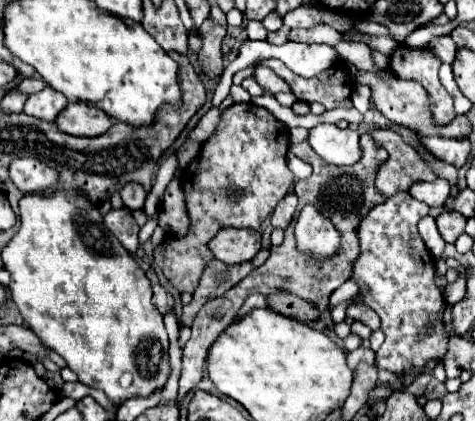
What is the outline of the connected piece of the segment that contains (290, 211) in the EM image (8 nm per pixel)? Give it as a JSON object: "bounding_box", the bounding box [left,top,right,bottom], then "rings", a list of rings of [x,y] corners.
{"bounding_box":[270,194,298,230],"rings":[[[286,194],[286,196],[280,200],[280,204],[276,206],[276,210],[274,210],[272,218],[270,218],[272,226],[274,226],[274,228],[282,228],[282,230],[286,230],[288,224],[292,222],[294,212],[296,212],[296,204],[298,204],[296,196],[294,196],[294,194]]]}

